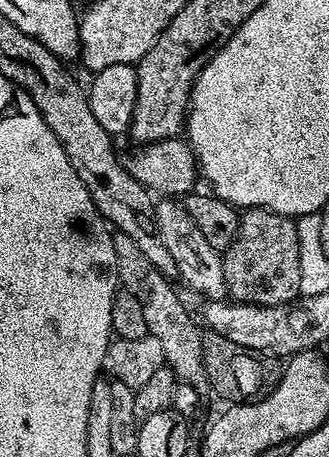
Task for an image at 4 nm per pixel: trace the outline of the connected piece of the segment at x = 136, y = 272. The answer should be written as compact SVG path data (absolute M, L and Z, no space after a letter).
M116 233L113 252L115 253L115 273L122 289L137 296L140 301L141 310L145 314L148 324L148 335L161 340L162 351L166 366L175 374L176 379L181 382L193 384L193 388L200 392L208 389L207 369L203 366L203 334L195 327L189 311L183 307L177 291L171 287L172 279L162 274L153 264L149 264L145 252L129 240L129 236Z

